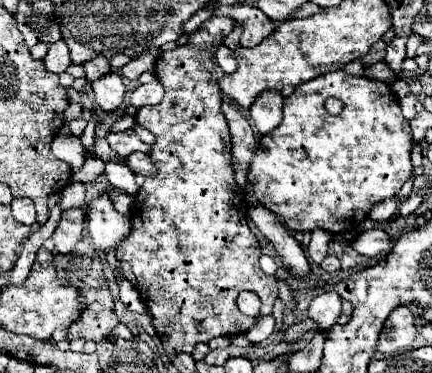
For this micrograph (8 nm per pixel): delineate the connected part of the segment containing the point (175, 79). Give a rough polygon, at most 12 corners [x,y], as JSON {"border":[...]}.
{"border":[[212,16],[154,72],[166,94],[116,248],[168,356],[248,332],[276,278],[232,206]]}

